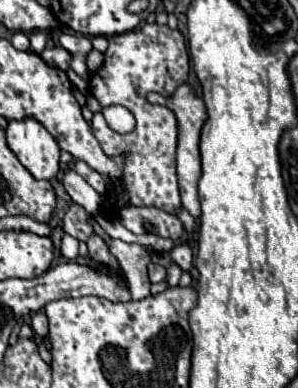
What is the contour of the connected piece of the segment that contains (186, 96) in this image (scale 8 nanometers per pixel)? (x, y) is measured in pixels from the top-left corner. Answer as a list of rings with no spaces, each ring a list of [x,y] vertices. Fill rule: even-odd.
[[[188,84],[180,86],[172,98],[164,98],[159,94],[151,92],[146,96],[151,104],[160,104],[172,108],[178,120],[178,150],[176,150],[176,162],[178,162],[178,184],[180,184],[180,198],[182,206],[194,216],[200,218],[200,202],[198,202],[198,180],[202,176],[202,166],[200,166],[200,136],[202,136],[202,126],[208,120],[204,100],[198,98]]]

